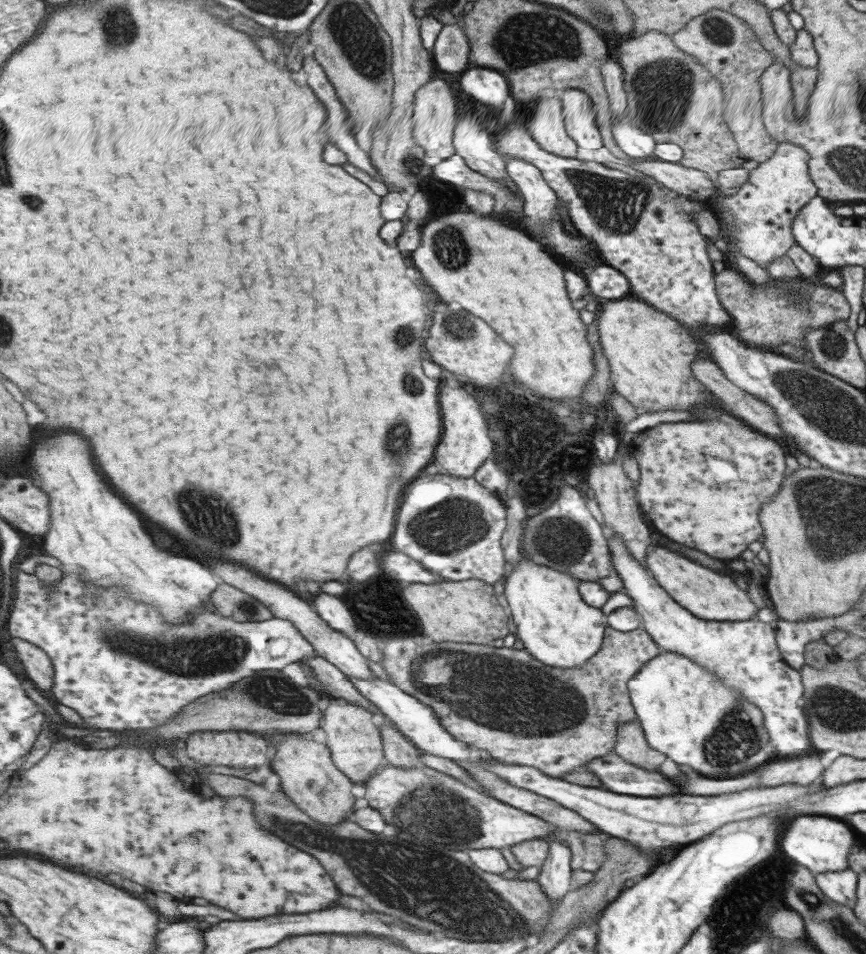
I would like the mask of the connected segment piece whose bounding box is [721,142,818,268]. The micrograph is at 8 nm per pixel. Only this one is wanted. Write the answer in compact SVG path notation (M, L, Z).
M780 142L775 154L768 156L767 160L761 161L755 169L749 170L748 178L741 184L739 190L734 195L724 197L722 200L721 208L725 209L733 220L733 228L731 228L731 222L726 228L733 229L737 251L759 267L766 265L767 268L775 259L786 256L787 249L795 243L792 232L795 215L800 214L803 207L807 206L807 203L818 194L818 189L810 179L810 172L806 166L808 158L809 155L803 148L793 143Z

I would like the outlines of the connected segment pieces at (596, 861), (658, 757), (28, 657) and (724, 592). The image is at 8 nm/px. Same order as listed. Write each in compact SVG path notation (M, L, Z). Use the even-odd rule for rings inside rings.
M560 832L557 839L563 839L570 852L570 870L595 872L605 858L603 849L604 836L601 834L585 834L585 832Z
M637 721L627 722L617 728L615 755L627 765L645 771L658 771L659 764L665 760L662 753L656 752L646 744L646 736L642 725Z
M13 637L11 640L17 658L20 660L28 678L35 683L37 689L52 690L55 686L55 667L51 657L36 644L27 642L26 640Z
M653 548L645 556L647 569L654 579L662 586L663 589L687 612L693 613L696 617L703 620L717 621L735 621L751 620L753 614L757 612L757 606L747 598L743 590L739 590L731 578L721 576L717 572L711 572L703 566L693 564L691 560L665 550L665 548Z

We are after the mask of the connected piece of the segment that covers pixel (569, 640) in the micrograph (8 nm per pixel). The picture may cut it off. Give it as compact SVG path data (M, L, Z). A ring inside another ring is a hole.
M523 556L512 570L507 573L507 579L503 583L503 596L507 606L511 609L511 618L515 625L515 636L521 640L524 650L533 658L547 666L559 666L559 668L571 668L585 664L602 648L605 639L605 616L603 611L588 605L578 592L578 582L573 575L559 572L554 568L536 565Z

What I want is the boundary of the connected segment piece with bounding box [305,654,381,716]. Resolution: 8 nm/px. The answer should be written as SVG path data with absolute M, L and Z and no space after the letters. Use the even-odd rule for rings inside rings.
M315 654L313 658L306 658L305 663L313 669L315 677L323 683L326 695L337 699L345 699L351 704L367 708L367 712L374 713L375 716L381 716L381 712L375 708L375 705L371 704L355 689L355 683L346 674L343 674L337 665L331 664L329 660L325 660L319 654Z

